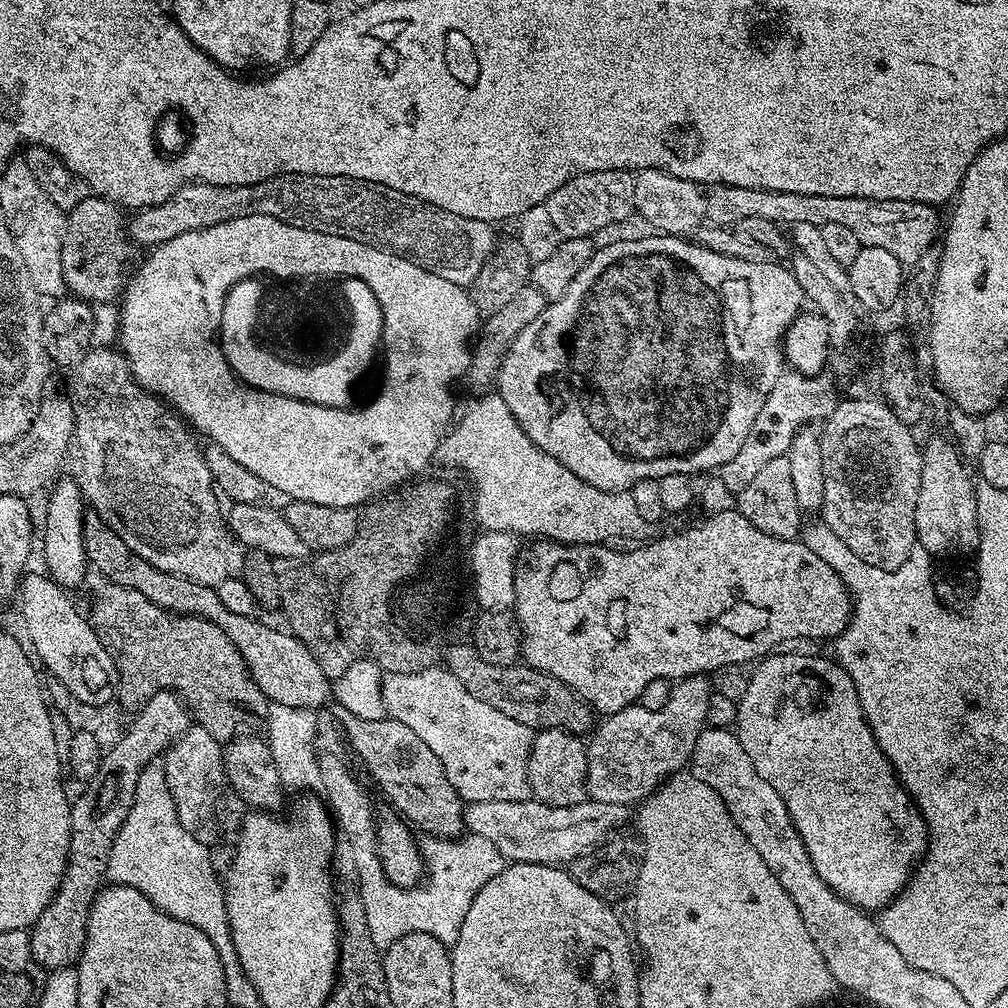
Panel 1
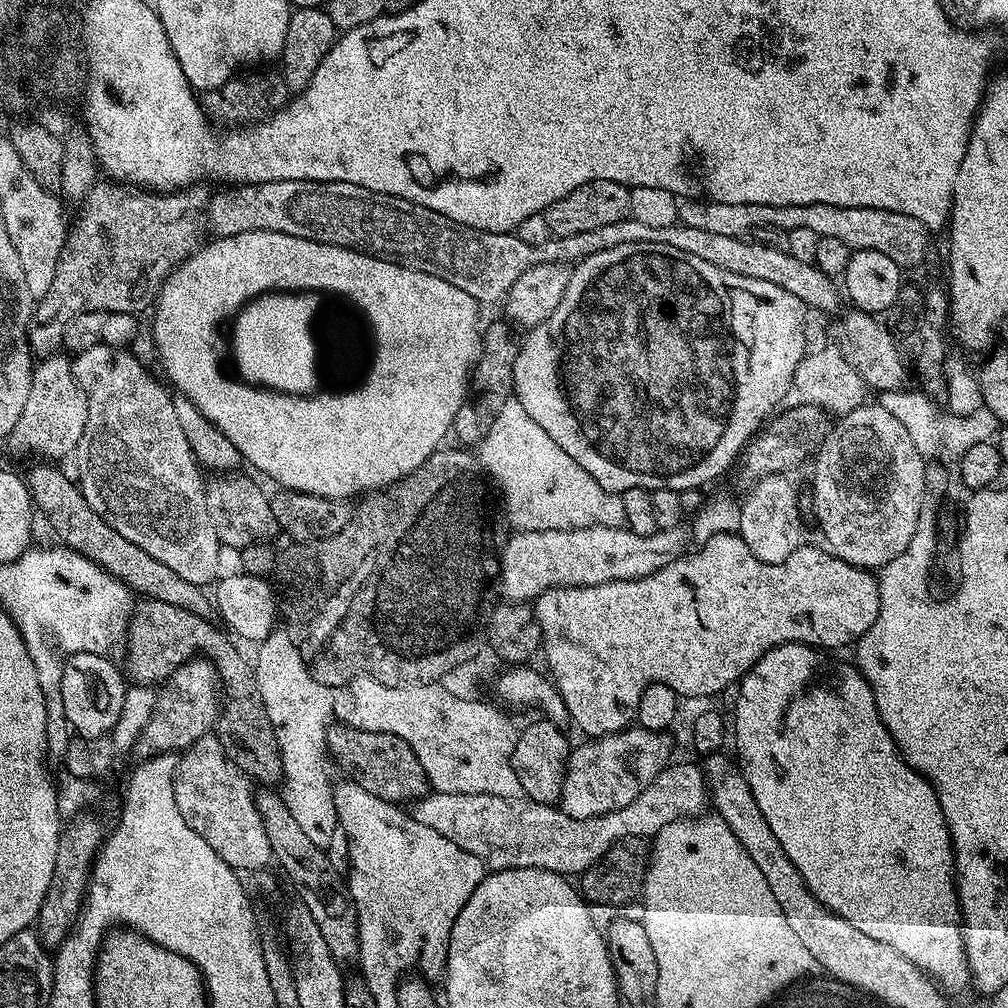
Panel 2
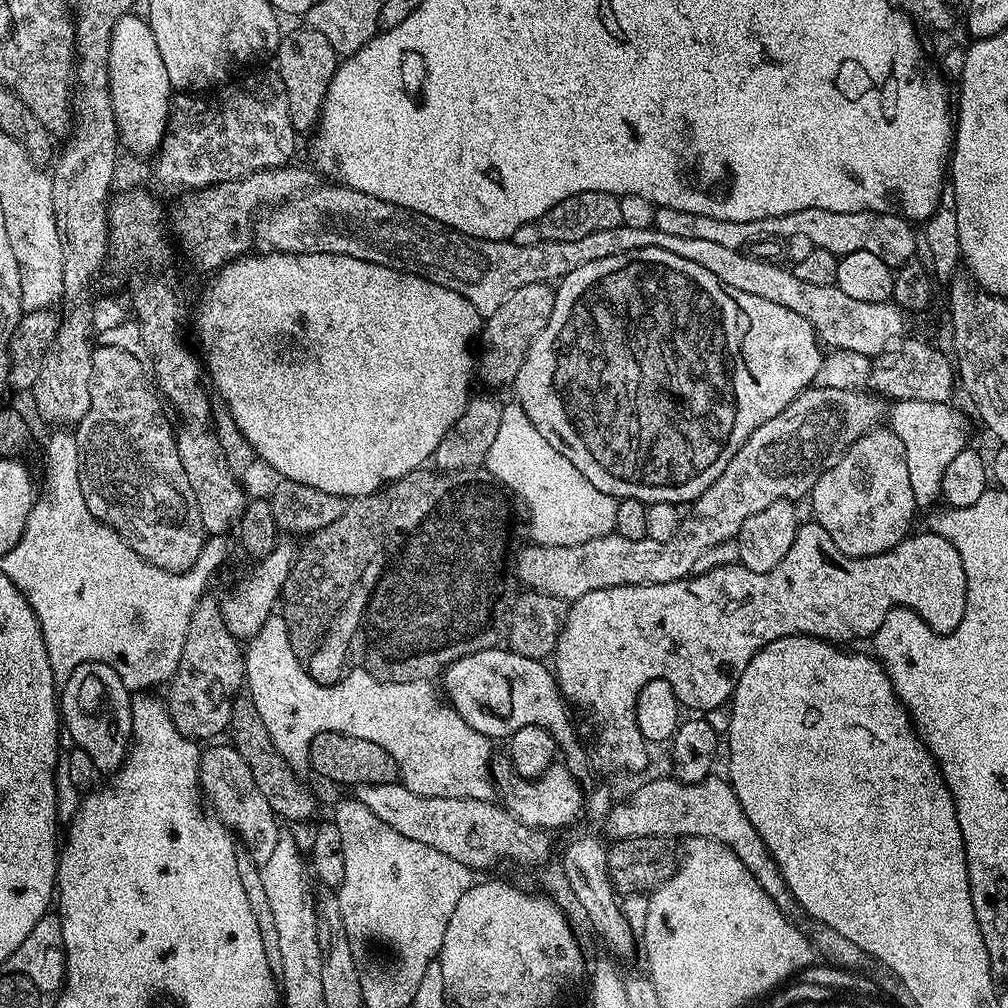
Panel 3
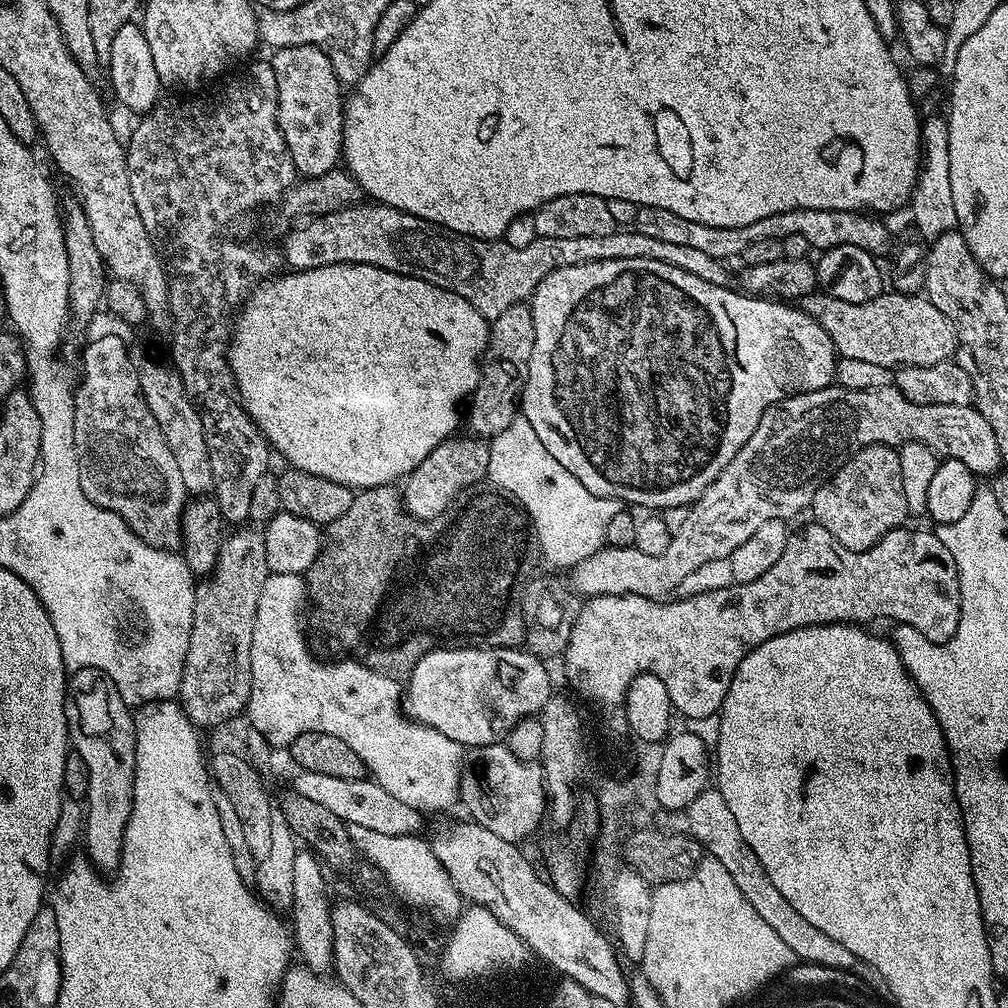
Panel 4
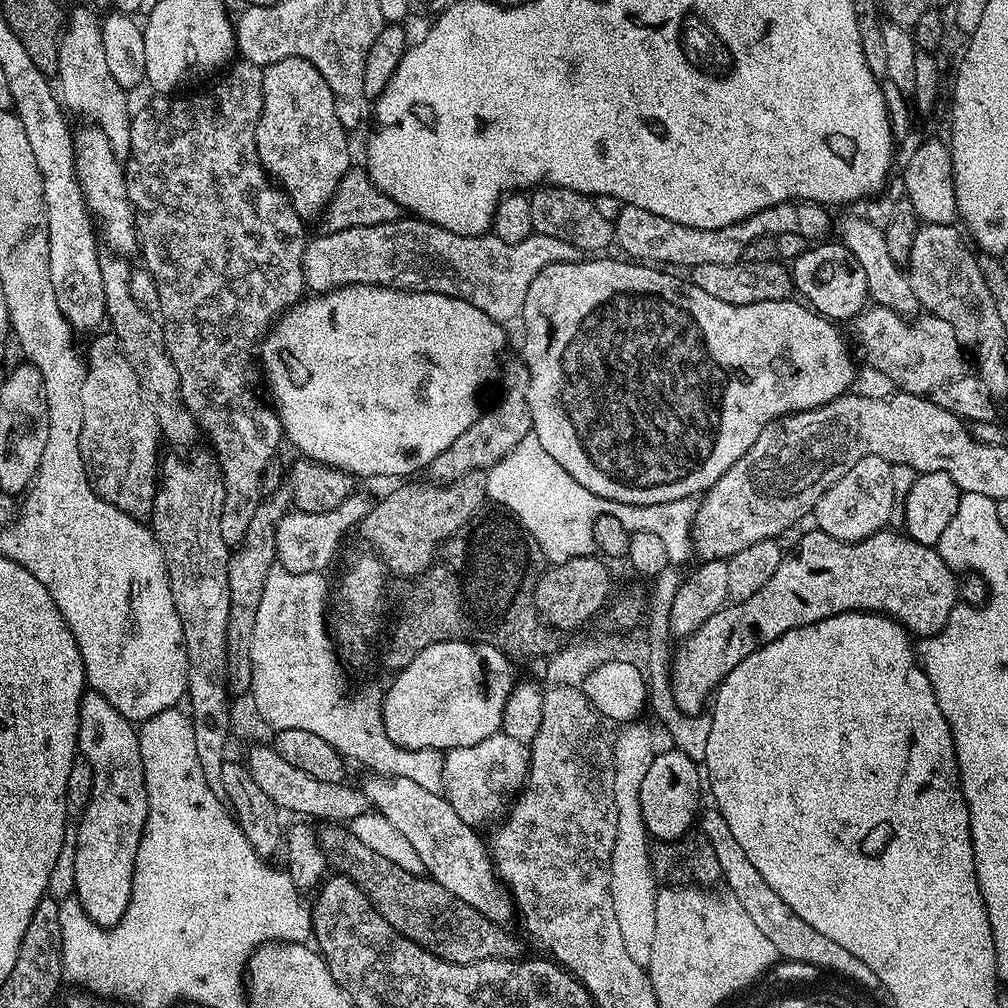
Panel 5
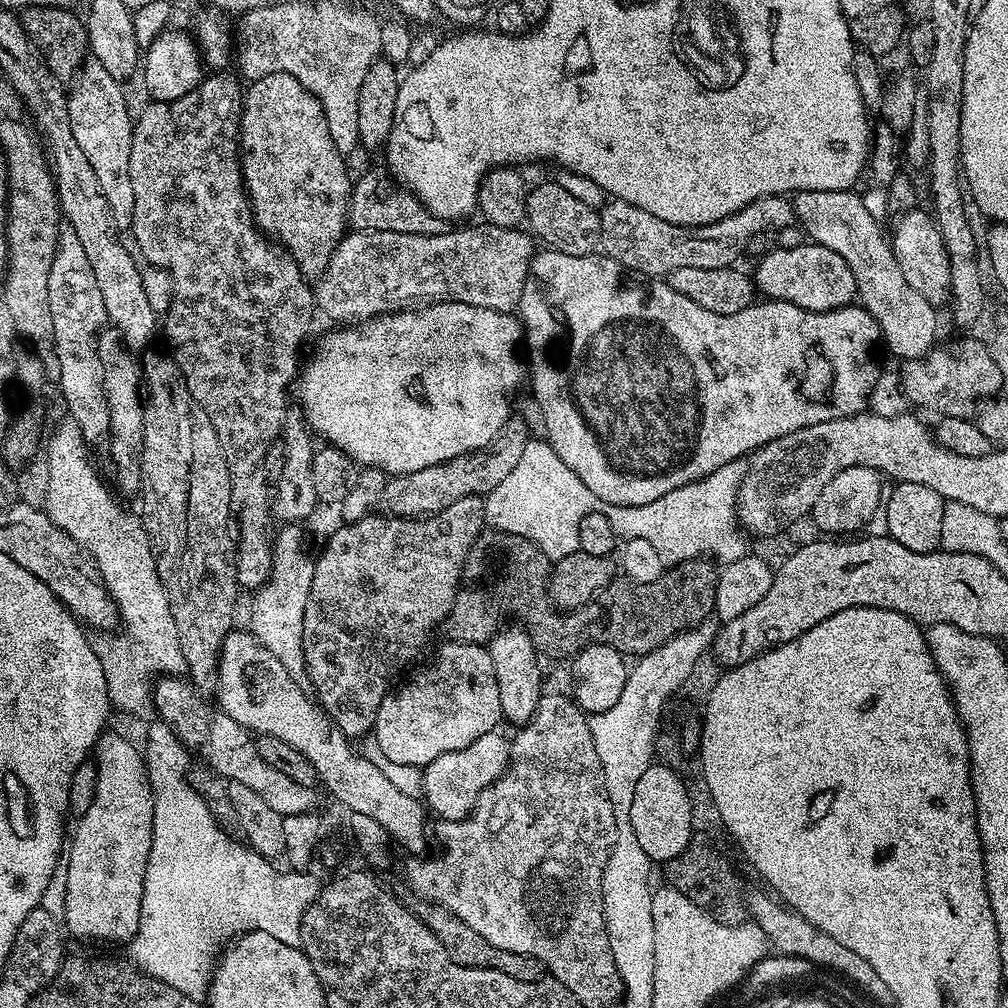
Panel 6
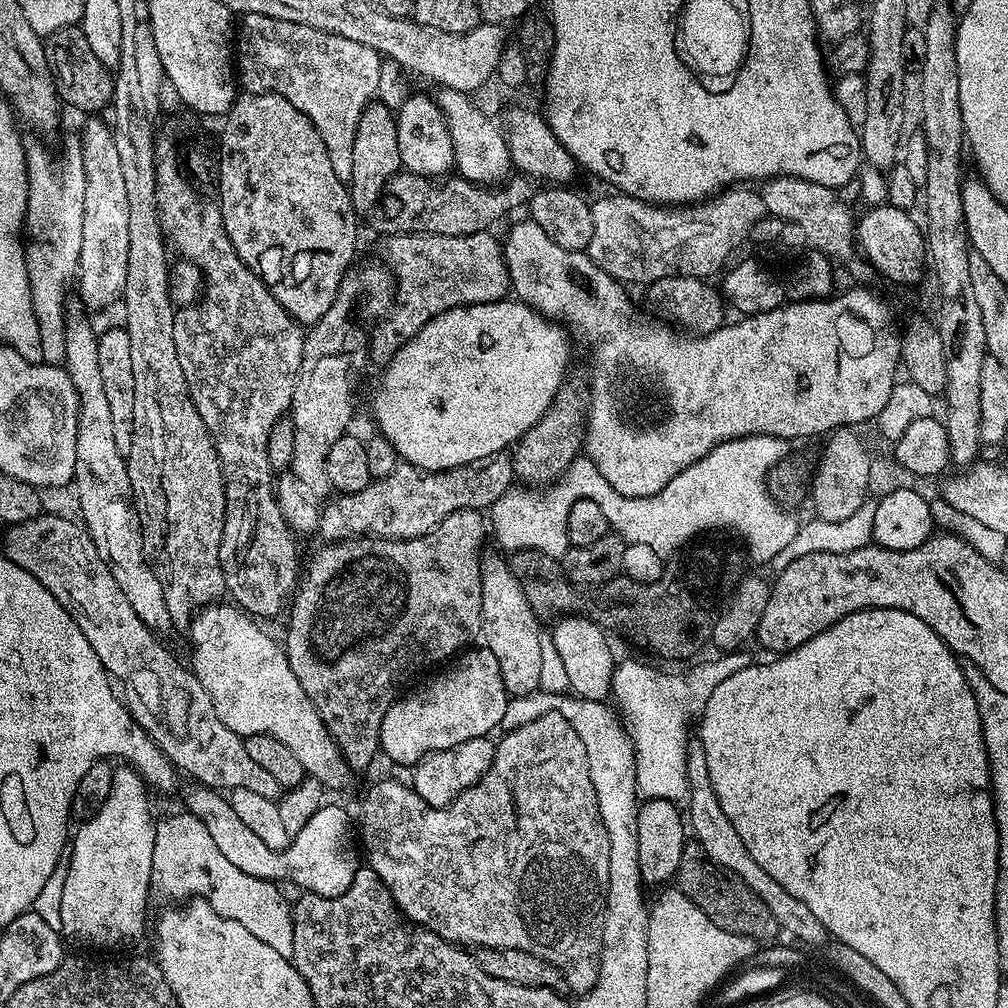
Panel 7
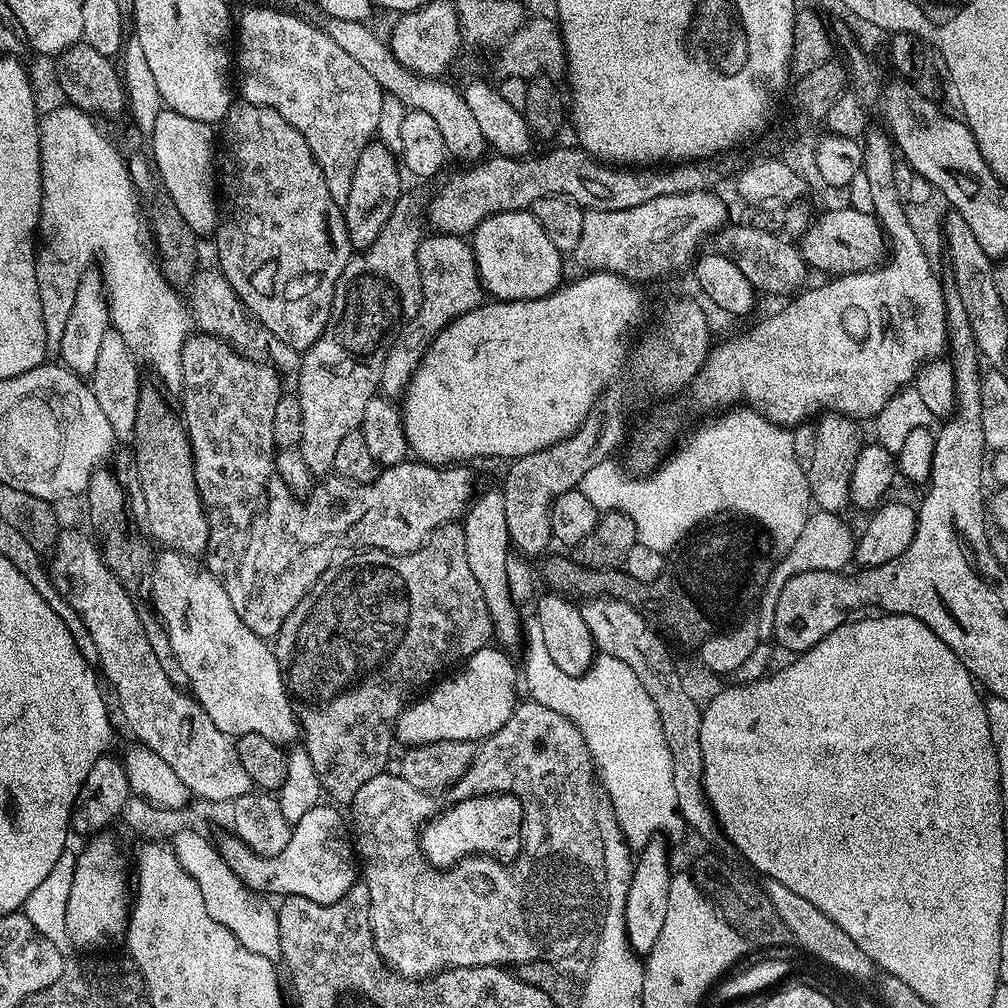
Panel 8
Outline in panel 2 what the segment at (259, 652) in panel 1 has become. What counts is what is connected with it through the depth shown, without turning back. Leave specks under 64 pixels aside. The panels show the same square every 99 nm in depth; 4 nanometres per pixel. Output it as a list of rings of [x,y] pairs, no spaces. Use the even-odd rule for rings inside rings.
[[[36,462],[28,474],[26,473],[26,481],[33,505],[38,509],[39,515],[44,515],[49,526],[60,535],[59,543],[63,547],[90,558],[99,568],[106,570],[137,595],[176,605],[205,618],[213,613],[213,601],[207,593],[203,593],[205,591],[201,585],[178,578],[178,574],[170,567],[158,562],[156,558],[146,554],[146,550],[139,549],[134,543],[123,538],[122,534],[118,534],[92,509],[90,502],[86,502],[77,481],[68,480],[67,474],[56,468],[59,467],[52,462]]]

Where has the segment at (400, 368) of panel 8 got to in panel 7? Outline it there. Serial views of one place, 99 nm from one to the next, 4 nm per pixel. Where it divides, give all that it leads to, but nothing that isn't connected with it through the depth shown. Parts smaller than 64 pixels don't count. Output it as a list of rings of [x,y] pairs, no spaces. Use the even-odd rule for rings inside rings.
[[[491,231],[465,236],[442,234],[392,234],[384,244],[383,263],[396,277],[398,303],[391,313],[392,333],[384,340],[385,353],[391,354],[426,322],[451,308],[498,302],[509,295],[512,279],[504,261],[504,250]]]

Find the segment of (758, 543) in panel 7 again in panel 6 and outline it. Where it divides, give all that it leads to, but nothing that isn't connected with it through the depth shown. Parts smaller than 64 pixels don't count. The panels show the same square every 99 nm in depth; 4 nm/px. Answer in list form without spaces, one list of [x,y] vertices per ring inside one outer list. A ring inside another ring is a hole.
[[[743,459],[731,460],[726,466],[714,470],[705,480],[678,486],[678,490],[670,490],[670,494],[662,498],[646,502],[646,506],[606,504],[602,510],[606,518],[610,518],[617,537],[624,540],[646,538],[646,542],[651,542],[658,549],[666,566],[698,560],[709,554],[713,557],[721,556],[721,561],[729,564],[750,552],[747,540],[749,537],[738,519],[736,502],[745,471],[746,464]]]

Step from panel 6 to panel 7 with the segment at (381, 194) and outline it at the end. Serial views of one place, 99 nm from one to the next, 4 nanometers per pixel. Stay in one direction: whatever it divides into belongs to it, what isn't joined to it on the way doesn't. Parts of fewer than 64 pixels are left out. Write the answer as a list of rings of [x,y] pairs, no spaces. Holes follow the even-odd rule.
[[[395,172],[390,182],[386,182],[382,198],[370,214],[373,226],[383,234],[465,236],[487,232],[493,227],[491,224],[498,223],[507,212],[523,209],[534,191],[533,181],[523,174],[513,175],[502,186],[474,184],[463,178],[448,179],[437,182],[416,172]]]

